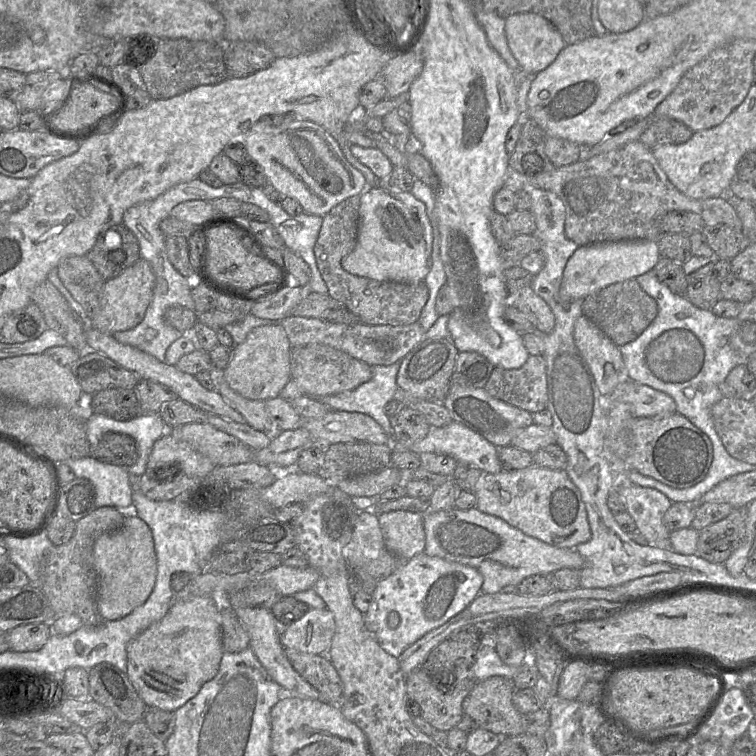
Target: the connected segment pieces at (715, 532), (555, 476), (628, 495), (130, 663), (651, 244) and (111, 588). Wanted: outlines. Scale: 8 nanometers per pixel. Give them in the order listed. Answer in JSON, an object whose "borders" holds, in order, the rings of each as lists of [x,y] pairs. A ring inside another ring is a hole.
{"borders":[[[[734,507],[728,516],[700,530],[696,554],[712,563],[724,563],[745,537],[746,518],[747,507]]],[[[534,464],[520,470],[484,473],[473,493],[476,508],[481,512],[497,516],[524,534],[552,546],[572,548],[591,537],[581,493],[565,470],[552,470]]],[[[633,484],[621,486],[619,494],[648,545],[672,549],[670,531],[663,523],[663,516],[672,504],[670,499],[658,490]]],[[[211,596],[195,597],[176,602],[161,620],[128,644],[126,674],[147,707],[175,712],[217,674],[223,654],[221,616],[217,604]]],[[[633,240],[581,246],[568,259],[560,287],[562,300],[580,300],[609,285],[635,279],[654,269],[660,259],[656,241]]],[[[124,511],[126,519],[116,531],[99,536],[93,558],[98,575],[97,608],[105,621],[119,620],[144,604],[154,590],[157,558],[149,526],[133,511]]]]}

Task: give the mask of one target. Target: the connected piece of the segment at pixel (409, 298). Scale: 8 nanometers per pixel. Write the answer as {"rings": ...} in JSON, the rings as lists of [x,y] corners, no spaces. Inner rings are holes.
{"rings":[[[360,195],[348,197],[322,217],[322,225],[314,245],[317,267],[328,288],[328,295],[344,304],[361,322],[369,325],[410,325],[419,320],[429,299],[429,289],[424,281],[418,283],[377,281],[351,274],[342,267],[342,260],[355,247],[358,234]]]}

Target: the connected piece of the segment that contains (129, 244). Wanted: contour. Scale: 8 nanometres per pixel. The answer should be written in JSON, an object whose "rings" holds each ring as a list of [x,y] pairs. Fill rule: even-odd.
{"rings":[[[123,223],[101,231],[86,256],[105,281],[119,276],[142,258],[138,239]]]}

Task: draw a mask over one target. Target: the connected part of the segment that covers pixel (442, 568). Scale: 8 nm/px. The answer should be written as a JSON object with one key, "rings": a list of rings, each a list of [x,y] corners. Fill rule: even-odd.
{"rings":[[[424,552],[408,561],[402,561],[398,568],[386,578],[380,580],[372,591],[372,603],[364,613],[365,627],[375,633],[378,640],[384,642],[382,648],[395,655],[412,645],[426,633],[446,623],[462,612],[480,593],[483,576],[473,567],[433,557]],[[395,611],[400,616],[399,624],[391,628],[387,623],[388,614]]]}

